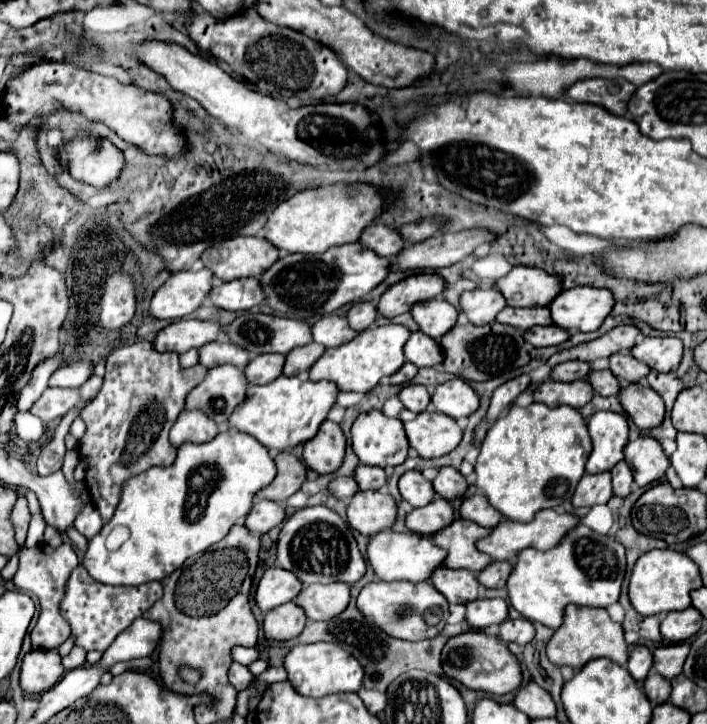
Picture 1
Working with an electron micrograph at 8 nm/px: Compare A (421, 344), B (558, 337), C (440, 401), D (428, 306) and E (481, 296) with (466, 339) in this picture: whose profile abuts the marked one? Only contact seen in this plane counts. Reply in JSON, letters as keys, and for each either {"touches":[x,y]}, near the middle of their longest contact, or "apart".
{"A":{"touches":[442,353]},"B":{"touches":[524,340]},"C":{"touches":[462,378]},"D":{"touches":[446,332]},"E":{"touches":[482,324]}}

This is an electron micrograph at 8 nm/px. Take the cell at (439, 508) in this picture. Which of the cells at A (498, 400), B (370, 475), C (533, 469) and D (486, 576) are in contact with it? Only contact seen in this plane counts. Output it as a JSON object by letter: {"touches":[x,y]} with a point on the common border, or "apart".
{"A":"apart","B":"apart","C":"apart","D":"apart"}

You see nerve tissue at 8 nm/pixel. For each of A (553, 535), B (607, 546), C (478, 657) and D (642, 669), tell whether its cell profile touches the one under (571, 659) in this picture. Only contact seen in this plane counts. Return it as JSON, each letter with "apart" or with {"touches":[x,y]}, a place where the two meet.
{"A":"apart","B":{"touches":[578,605]},"C":"apart","D":{"touches":[627,657]}}

